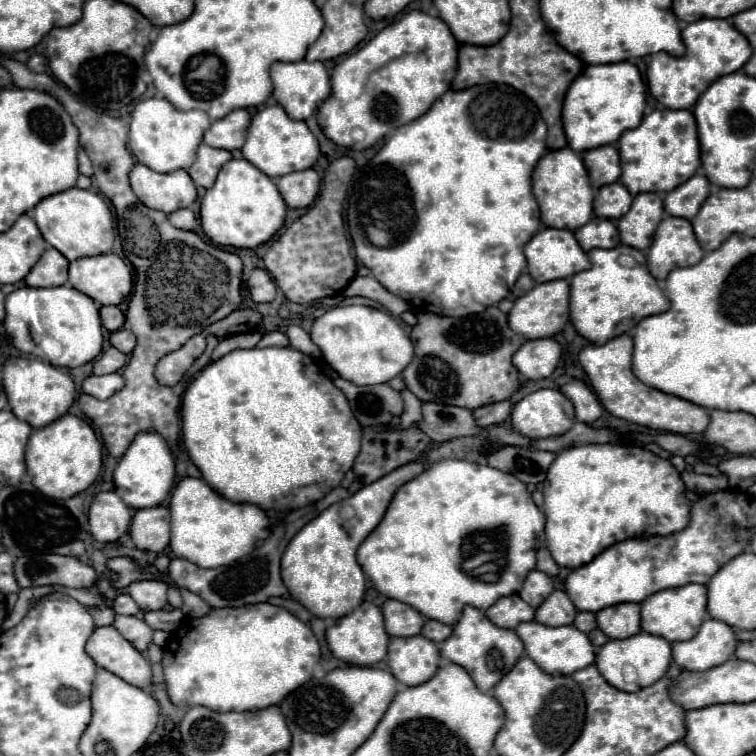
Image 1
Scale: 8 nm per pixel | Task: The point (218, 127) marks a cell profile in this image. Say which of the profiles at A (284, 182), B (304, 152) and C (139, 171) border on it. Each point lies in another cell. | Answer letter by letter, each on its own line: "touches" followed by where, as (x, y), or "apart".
A: apart
B: touches (247, 131)
C: apart

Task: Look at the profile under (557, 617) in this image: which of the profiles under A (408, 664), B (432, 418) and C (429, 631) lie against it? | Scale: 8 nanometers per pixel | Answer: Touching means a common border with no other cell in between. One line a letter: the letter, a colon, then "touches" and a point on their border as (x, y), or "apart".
A: apart
B: apart
C: apart

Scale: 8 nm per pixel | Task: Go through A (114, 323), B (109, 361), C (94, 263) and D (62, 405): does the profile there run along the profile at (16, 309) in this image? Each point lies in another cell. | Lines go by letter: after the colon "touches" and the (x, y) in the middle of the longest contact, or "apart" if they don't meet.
A: touches (100, 317)
B: touches (97, 357)
C: touches (84, 293)
D: touches (46, 361)

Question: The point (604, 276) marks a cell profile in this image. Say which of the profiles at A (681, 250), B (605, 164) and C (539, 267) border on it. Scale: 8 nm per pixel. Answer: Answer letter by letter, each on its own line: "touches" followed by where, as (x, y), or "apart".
A: touches (648, 269)
B: apart
C: touches (582, 270)

